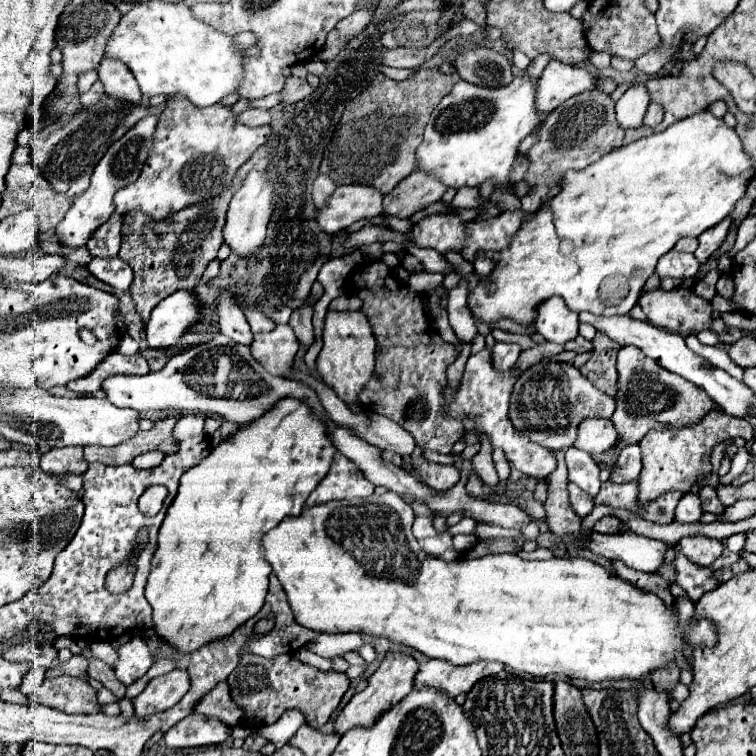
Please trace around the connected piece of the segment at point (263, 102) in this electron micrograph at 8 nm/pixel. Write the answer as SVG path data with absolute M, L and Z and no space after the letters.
M276 92L276 94L264 96L264 98L260 98L260 100L252 100L250 104L256 106L256 108L274 108L274 106L278 106L280 102L282 102L282 94Z

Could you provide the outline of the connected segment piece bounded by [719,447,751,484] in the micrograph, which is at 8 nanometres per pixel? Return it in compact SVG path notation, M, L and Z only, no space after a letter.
M738 448L736 455L732 459L730 471L720 477L719 481L722 484L730 484L736 477L738 477L747 467L751 461L750 453L745 448Z

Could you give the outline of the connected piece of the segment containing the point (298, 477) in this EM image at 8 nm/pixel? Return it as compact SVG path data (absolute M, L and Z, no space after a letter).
M286 396L256 420L240 426L182 476L178 494L160 526L158 550L146 584L158 636L182 652L194 652L220 636L232 634L262 608L272 572L272 566L264 560L262 536L286 516L300 514L310 492L330 470L336 452L328 426L316 416L314 408L304 400Z

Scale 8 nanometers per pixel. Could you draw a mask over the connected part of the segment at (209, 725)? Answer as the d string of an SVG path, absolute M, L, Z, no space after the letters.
M192 714L180 720L178 724L174 724L164 734L164 742L170 750L220 744L228 738L230 738L230 728L226 724L220 724L220 720L192 716Z

